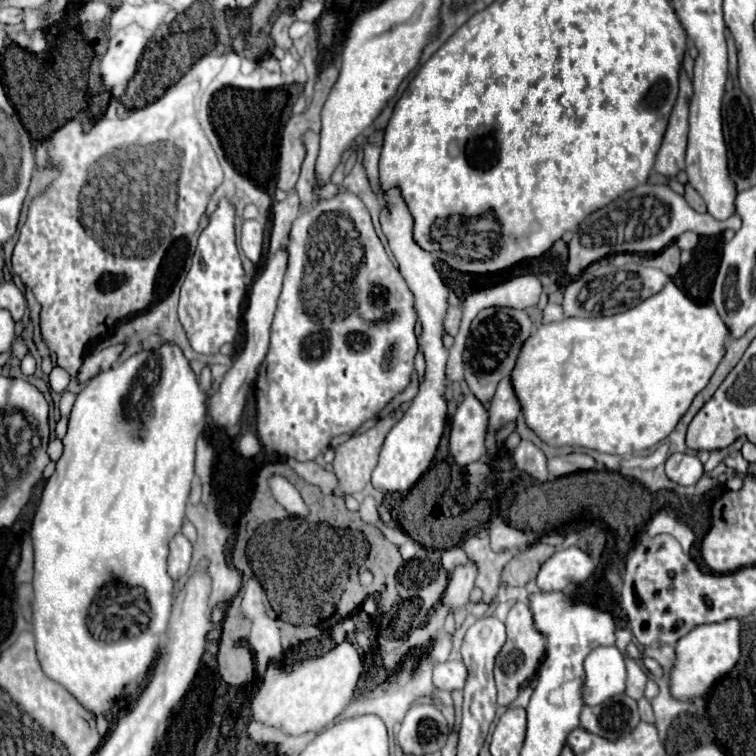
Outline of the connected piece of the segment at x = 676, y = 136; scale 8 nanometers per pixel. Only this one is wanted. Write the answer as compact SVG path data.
M682 71L680 75L680 95L672 109L672 117L662 141L662 147L656 155L654 171L676 177L678 171L684 169L684 153L686 153L686 137L688 137L688 115L690 115L690 99L692 99L692 83Z

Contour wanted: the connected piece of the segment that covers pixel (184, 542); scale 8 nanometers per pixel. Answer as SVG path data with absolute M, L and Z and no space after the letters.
M178 533L170 541L170 555L168 555L168 573L170 573L170 577L180 579L188 571L190 559L192 559L192 545L182 533Z

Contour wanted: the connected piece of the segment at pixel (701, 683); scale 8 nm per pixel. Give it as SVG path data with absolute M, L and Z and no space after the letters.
M730 617L728 621L720 621L716 625L698 625L684 635L676 645L678 663L670 677L672 695L678 699L694 699L704 695L722 675L726 675L740 659L740 629L740 619Z

